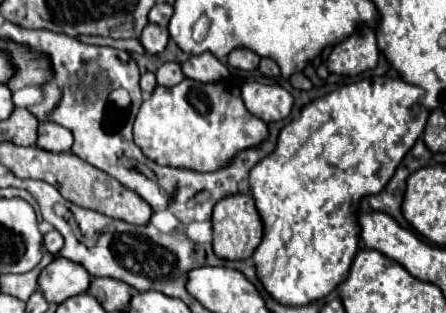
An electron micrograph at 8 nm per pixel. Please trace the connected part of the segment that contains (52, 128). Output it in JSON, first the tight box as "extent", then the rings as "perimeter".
{"extent":[38,123,74,153],"perimeter":[[[40,123],[38,127],[38,147],[52,151],[52,153],[62,153],[62,151],[70,151],[74,143],[72,131],[68,131],[66,127],[58,125],[58,123]]]}

